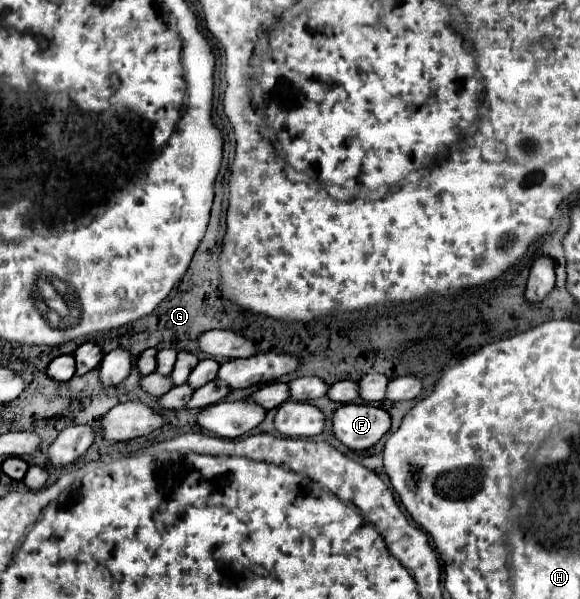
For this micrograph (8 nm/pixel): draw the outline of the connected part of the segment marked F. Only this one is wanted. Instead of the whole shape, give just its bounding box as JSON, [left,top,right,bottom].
[334,405,390,449]

